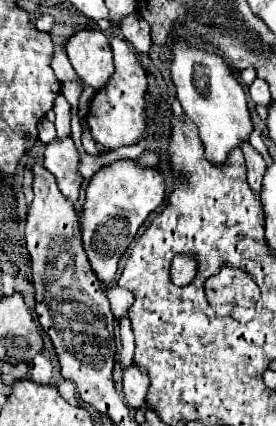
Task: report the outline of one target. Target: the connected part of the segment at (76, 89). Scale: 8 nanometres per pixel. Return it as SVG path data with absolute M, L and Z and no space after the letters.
M65 81L65 99L71 103L71 116L76 116L79 104L79 97L81 97L81 83L79 81Z

